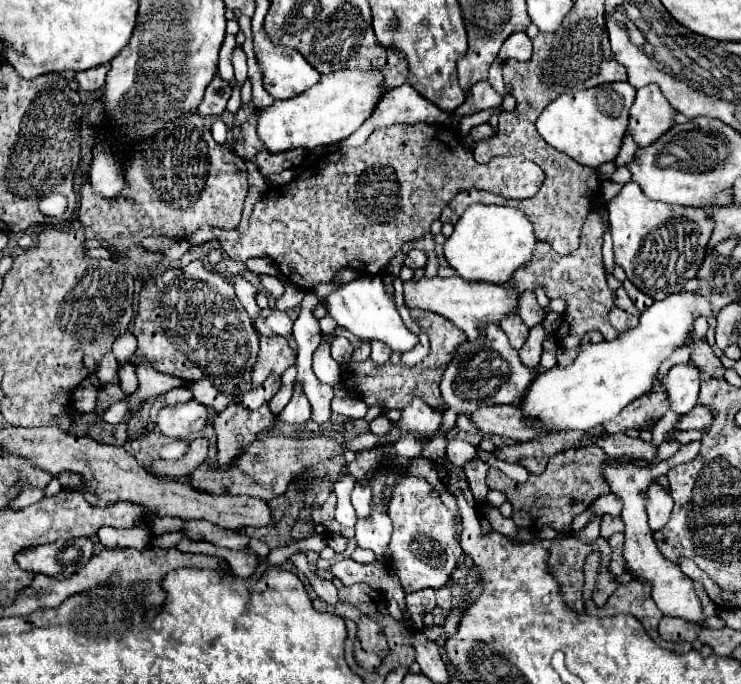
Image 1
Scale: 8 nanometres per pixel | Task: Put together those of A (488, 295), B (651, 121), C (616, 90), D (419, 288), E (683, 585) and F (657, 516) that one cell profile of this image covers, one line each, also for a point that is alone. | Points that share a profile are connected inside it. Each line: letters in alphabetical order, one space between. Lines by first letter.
A D
B
C
E
F

